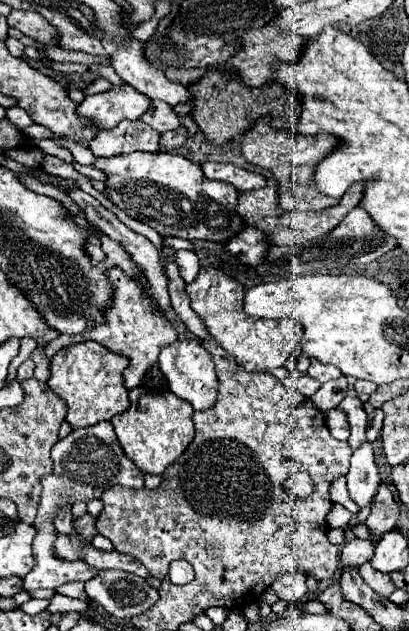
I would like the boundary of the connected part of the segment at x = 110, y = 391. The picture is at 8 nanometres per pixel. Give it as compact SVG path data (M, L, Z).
M80 342L66 346L56 352L50 362L50 380L48 386L68 404L66 420L72 428L94 426L102 420L110 420L112 416L124 412L128 402L128 390L124 388L122 372L128 366L128 358L118 356L96 342Z

